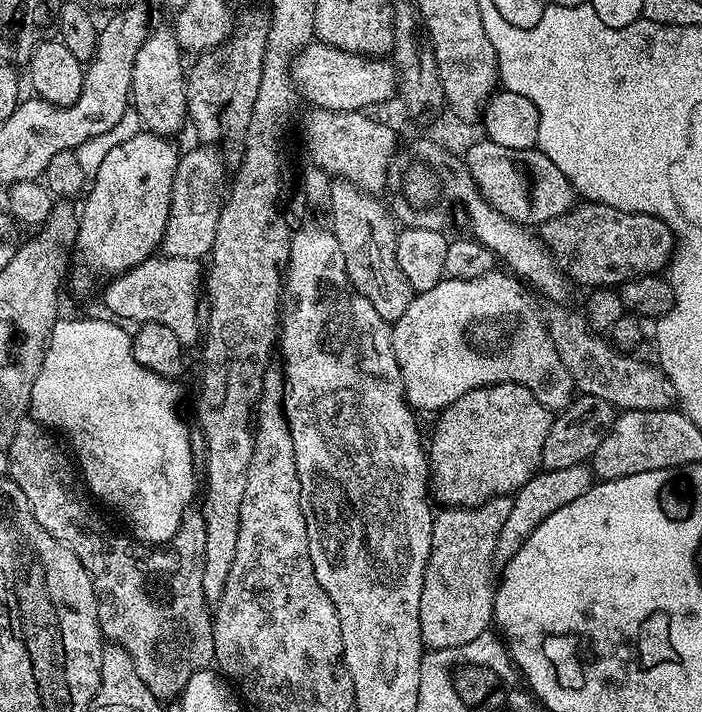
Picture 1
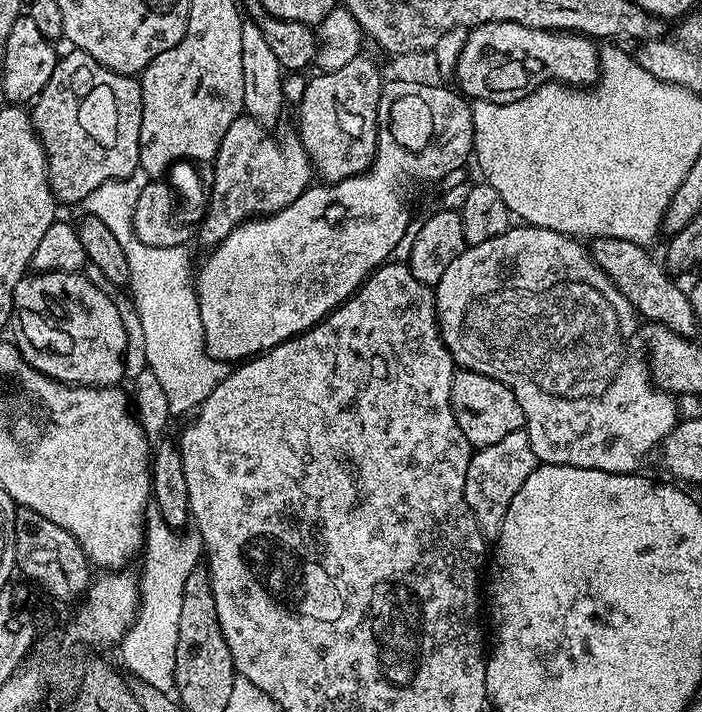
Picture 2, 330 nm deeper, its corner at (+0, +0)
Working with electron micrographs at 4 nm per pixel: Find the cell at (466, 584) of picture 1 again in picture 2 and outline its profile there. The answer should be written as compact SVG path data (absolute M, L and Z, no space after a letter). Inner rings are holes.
M524 430L506 434L506 438L502 438L502 442L494 442L494 446L473 451L470 466L466 470L464 497L485 541L495 541L500 535L502 522L506 522L506 510L510 510L510 502L514 502L514 494L522 490L522 482L530 478L530 474L536 467L538 467L538 461L530 446L527 431Z

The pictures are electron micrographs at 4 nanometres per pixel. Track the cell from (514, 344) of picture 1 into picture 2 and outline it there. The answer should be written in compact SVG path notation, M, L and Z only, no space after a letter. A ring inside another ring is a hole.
M509 226L502 234L498 234L498 238L489 238L487 242L467 245L464 252L458 254L454 262L450 262L446 274L442 274L442 278L434 285L436 321L440 327L442 342L448 353L452 355L452 363L457 369L486 374L486 378L494 378L502 382L512 391L514 398L518 398L518 406L522 406L530 446L540 464L561 464L575 468L593 468L603 472L632 474L639 469L636 467L647 458L648 452L655 453L661 442L676 427L678 423L676 402L669 393L652 383L652 373L648 366L646 345L642 335L641 317L610 282L610 278L606 278L604 271L593 262L591 251L580 244L583 243L579 239L549 228Z

